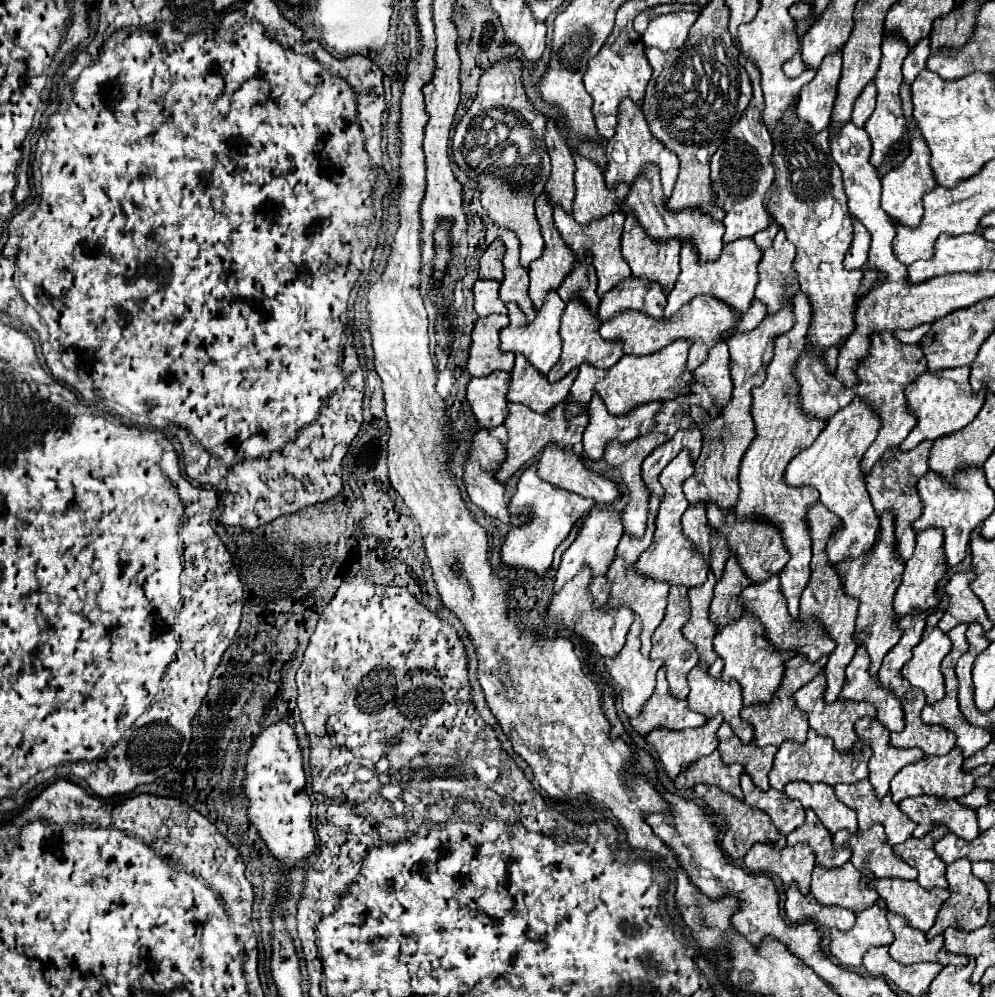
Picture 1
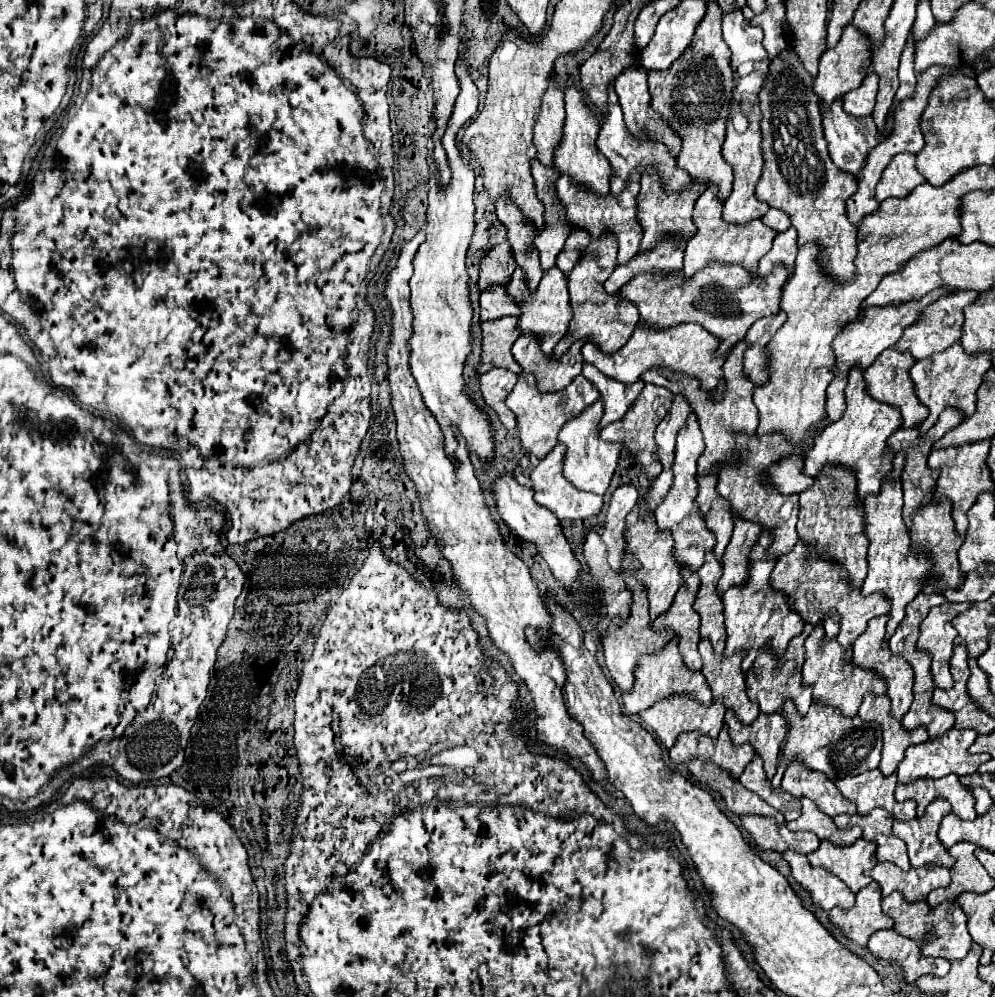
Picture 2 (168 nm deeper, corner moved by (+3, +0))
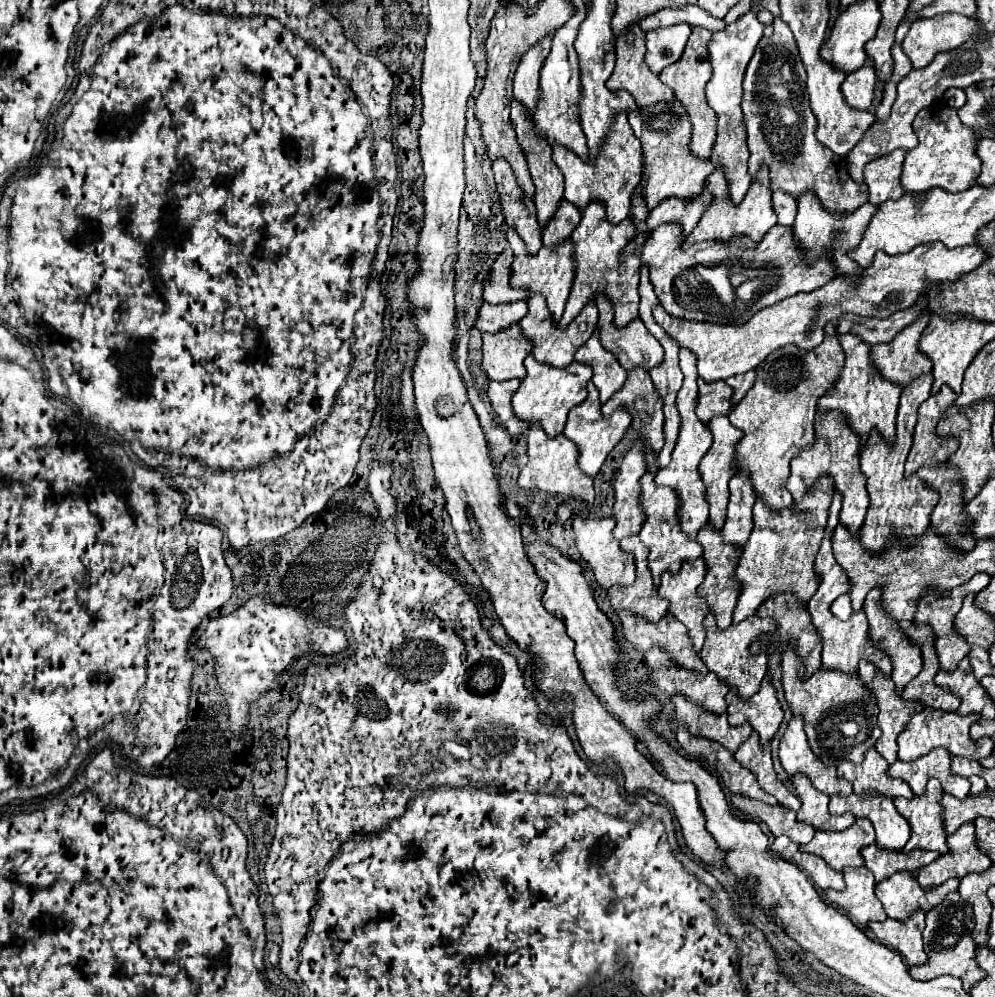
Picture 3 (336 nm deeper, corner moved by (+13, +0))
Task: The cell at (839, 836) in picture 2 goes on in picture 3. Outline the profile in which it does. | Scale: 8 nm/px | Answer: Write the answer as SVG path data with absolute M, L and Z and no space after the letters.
M794 775L794 793L802 801L802 807L798 811L798 821L806 821L814 825L816 829L824 831L842 831L844 827L850 827L856 817L854 813L844 813L844 815L830 815L828 811L828 795L822 795L806 775Z

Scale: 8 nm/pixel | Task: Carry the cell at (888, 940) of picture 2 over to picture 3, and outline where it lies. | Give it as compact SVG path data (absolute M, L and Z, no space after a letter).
M914 911L906 921L886 919L882 923L868 925L880 943L894 949L902 959L912 965L926 963L928 955L922 949L922 931L924 931L924 913Z

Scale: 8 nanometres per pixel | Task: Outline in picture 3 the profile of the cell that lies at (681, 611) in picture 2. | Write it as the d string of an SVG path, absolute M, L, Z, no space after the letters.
M702 557L682 563L678 573L664 573L660 583L660 597L670 601L670 613L688 627L694 649L700 651L704 645L704 617L706 607L698 599L698 587L706 577L706 563Z

